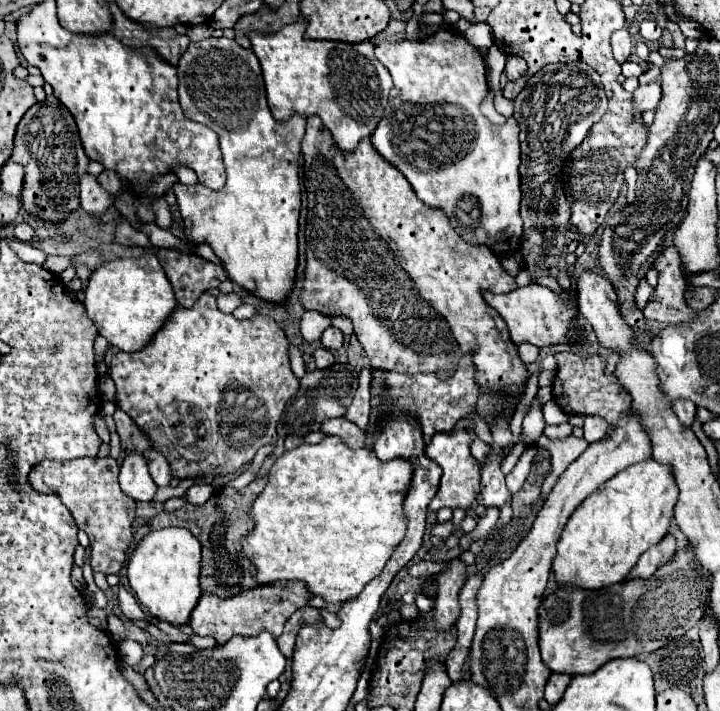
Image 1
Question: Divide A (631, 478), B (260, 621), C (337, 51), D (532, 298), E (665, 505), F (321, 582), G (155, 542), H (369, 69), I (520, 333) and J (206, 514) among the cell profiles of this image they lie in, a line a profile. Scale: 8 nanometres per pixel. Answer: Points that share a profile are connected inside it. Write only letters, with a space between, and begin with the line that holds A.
A E
B
C H
D I
F
G
J

